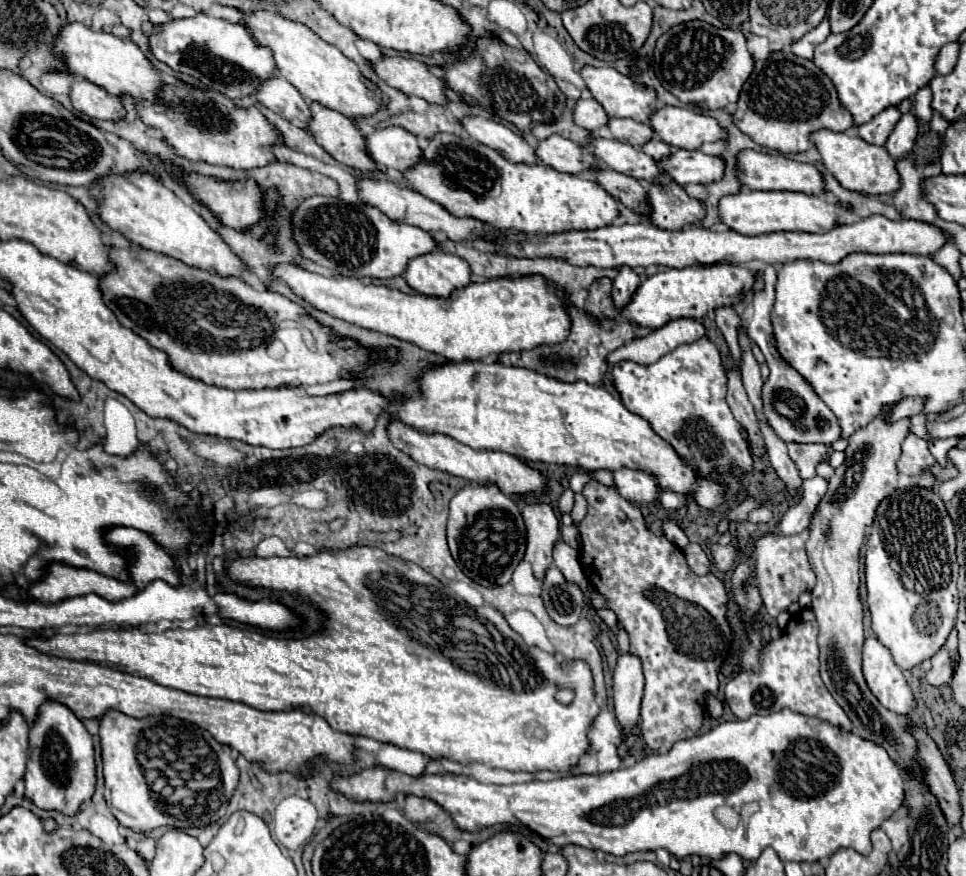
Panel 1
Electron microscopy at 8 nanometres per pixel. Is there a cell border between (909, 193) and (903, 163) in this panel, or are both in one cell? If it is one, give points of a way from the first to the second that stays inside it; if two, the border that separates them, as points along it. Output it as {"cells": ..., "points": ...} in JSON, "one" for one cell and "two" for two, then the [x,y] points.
{"cells":"one","points":[[907,178]]}

